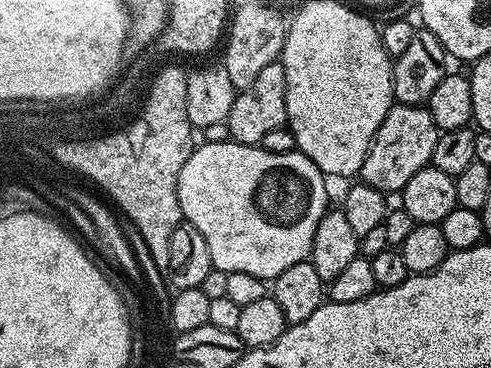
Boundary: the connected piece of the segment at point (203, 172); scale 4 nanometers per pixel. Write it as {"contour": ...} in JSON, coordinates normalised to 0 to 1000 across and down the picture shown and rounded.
{"contour":[[[464,380],[460,386],[415,383],[413,397],[391,405],[377,457],[360,500],[360,533],[369,554],[373,601],[381,603],[426,663],[430,720],[460,745],[507,739],[538,761],[556,761],[591,728],[595,717],[627,709],[637,674],[637,641],[646,641],[646,614],[666,582],[668,486],[629,435],[629,424],[607,408],[589,413],[548,413],[534,394],[503,397],[497,386]]]}

